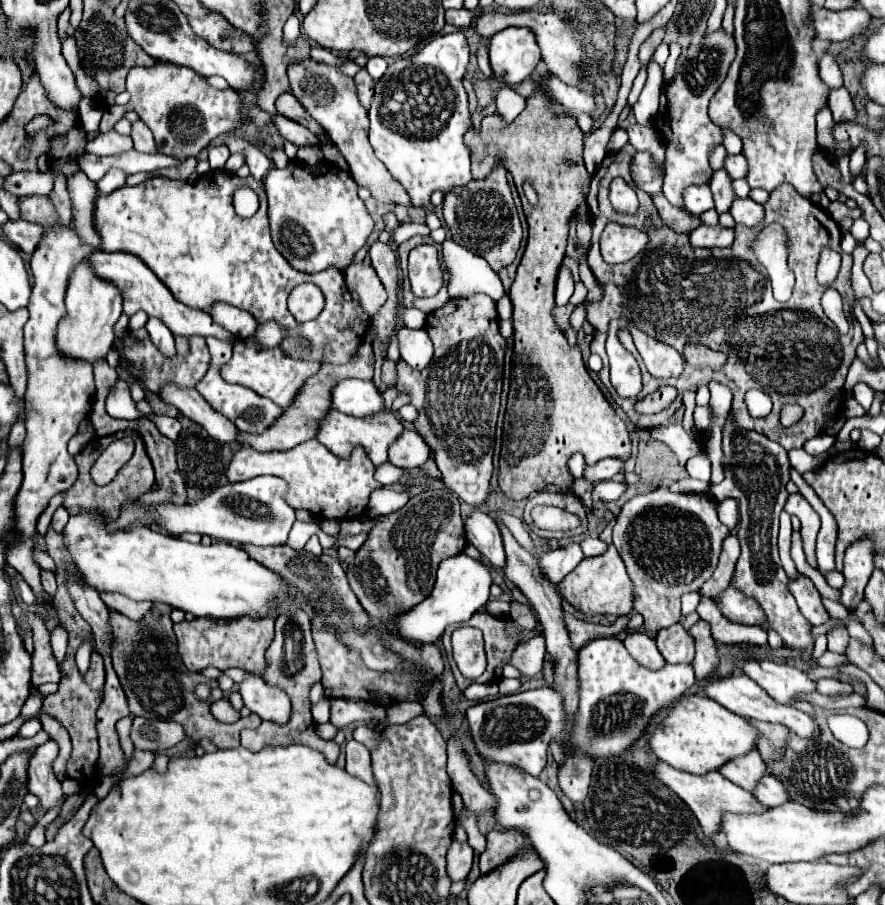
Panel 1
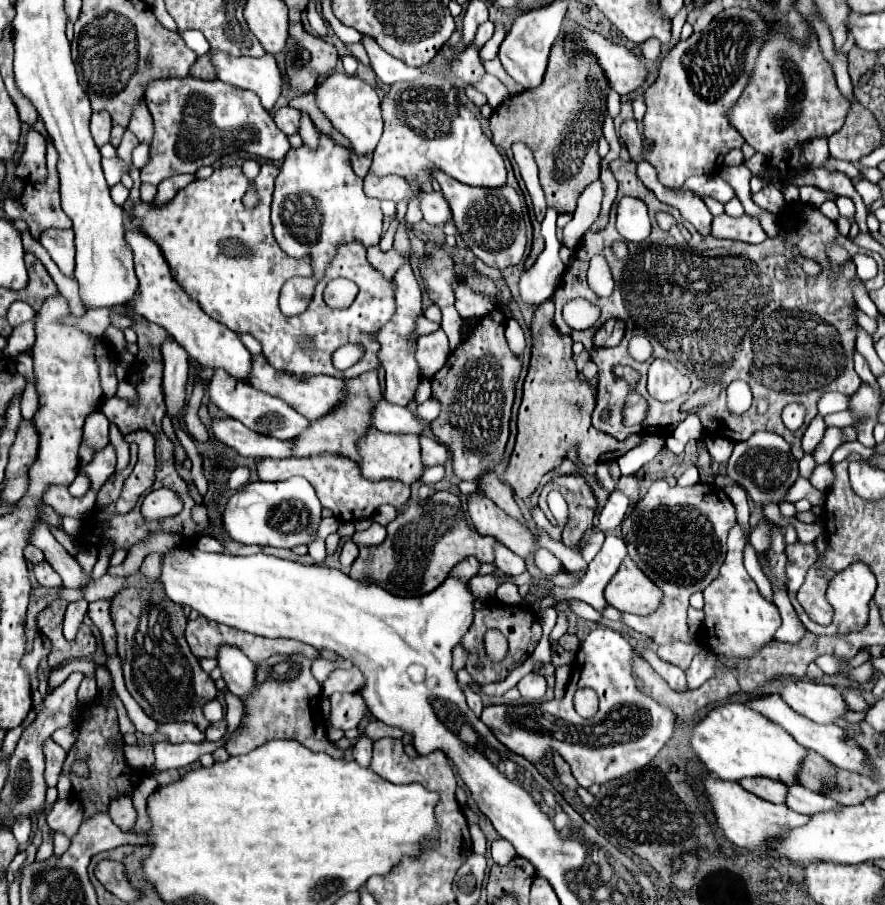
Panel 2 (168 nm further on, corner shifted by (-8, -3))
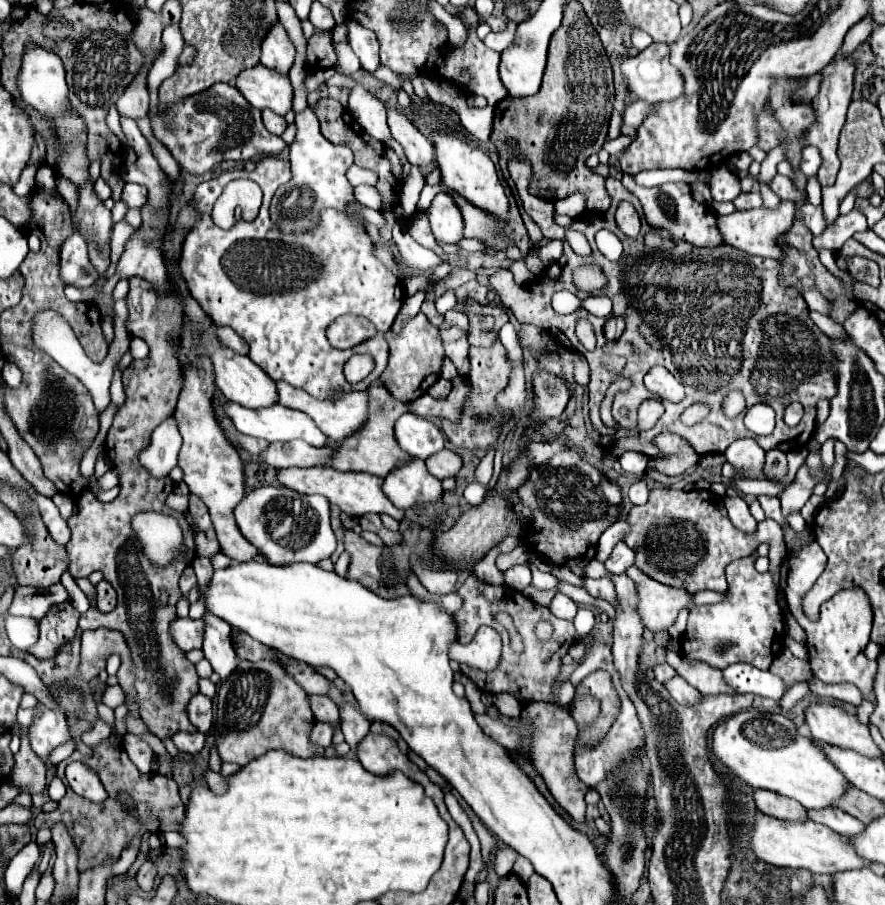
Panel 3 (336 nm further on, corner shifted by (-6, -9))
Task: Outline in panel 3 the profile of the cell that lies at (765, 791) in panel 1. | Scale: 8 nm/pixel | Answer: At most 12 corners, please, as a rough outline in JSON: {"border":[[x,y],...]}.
{"border":[[839,808],[809,810],[813,822],[843,836],[865,830],[851,814]]}

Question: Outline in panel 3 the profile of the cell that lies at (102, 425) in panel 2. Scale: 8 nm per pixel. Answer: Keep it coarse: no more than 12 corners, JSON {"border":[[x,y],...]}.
{"border":[[55,310],[33,316],[31,336],[75,374],[103,412],[113,370],[129,350],[125,322],[103,362],[91,362],[69,322]]}

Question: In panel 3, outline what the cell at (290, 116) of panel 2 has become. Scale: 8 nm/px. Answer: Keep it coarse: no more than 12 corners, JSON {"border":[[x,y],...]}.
{"border":[[263,110],[263,124],[271,134],[281,136],[285,118]]}

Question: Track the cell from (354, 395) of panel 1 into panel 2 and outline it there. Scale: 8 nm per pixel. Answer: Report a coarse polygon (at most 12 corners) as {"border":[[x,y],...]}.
{"border":[[381,398],[371,426],[393,434],[421,434],[409,408]]}

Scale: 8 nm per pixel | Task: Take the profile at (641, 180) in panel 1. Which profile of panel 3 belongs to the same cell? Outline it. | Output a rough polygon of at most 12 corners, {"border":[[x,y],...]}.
{"border":[[635,100],[623,114],[621,134],[634,135],[653,104]]}

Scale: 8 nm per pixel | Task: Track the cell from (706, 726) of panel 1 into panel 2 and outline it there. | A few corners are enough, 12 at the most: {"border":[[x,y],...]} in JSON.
{"border":[[739,702],[715,706],[689,746],[711,774],[795,784],[805,748]]}

